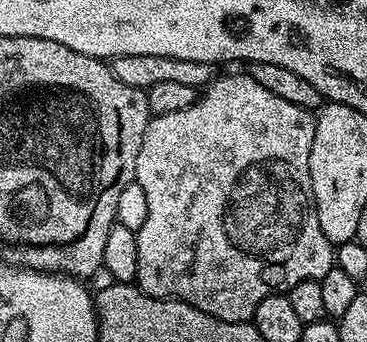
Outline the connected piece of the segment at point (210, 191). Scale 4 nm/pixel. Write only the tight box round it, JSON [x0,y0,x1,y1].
[135,72,335,322]

